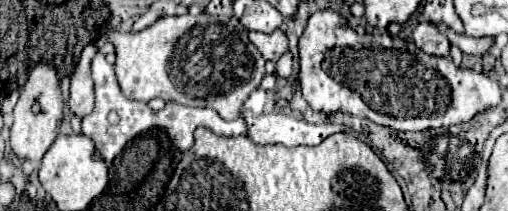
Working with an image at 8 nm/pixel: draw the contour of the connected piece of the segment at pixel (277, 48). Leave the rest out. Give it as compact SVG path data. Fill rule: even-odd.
M281 30L271 32L271 34L261 34L261 32L249 32L249 40L257 46L261 56L265 60L277 62L281 54L287 52L287 38Z

